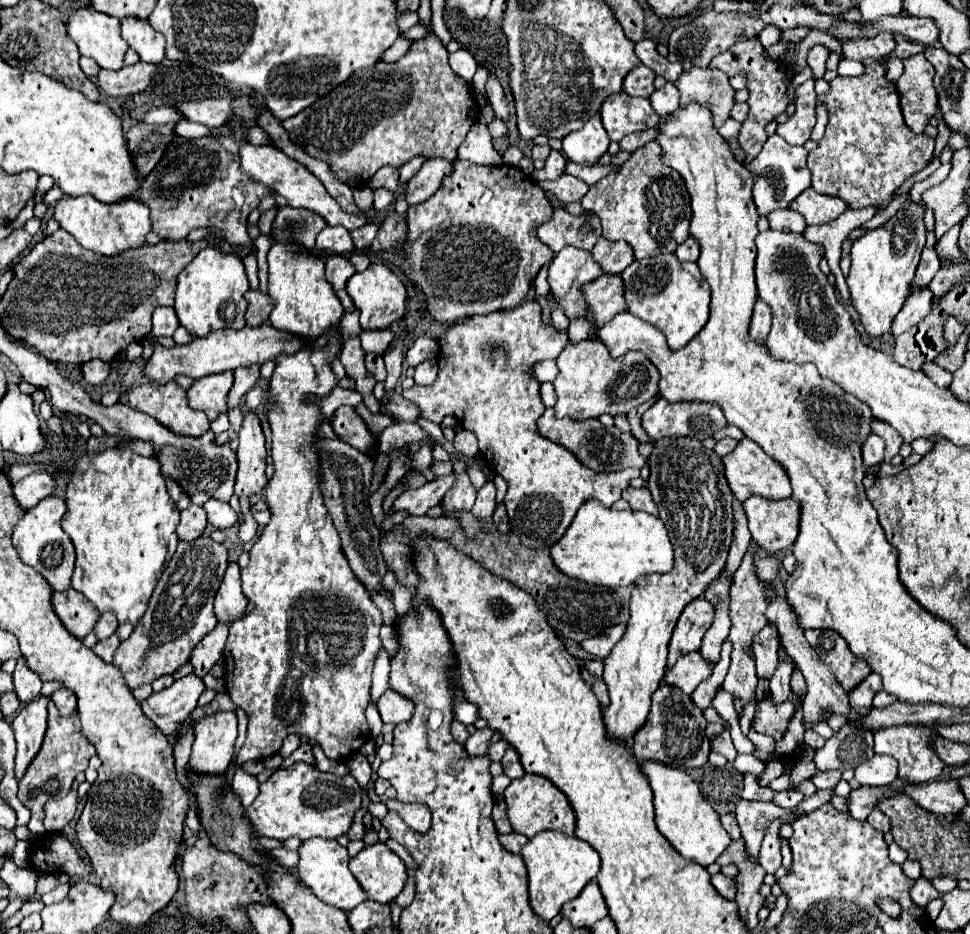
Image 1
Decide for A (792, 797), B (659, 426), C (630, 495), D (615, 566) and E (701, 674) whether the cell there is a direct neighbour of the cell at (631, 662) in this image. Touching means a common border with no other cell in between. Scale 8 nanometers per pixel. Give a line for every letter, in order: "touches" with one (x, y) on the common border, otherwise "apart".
A: apart
B: touches (678, 436)
C: touches (652, 499)
D: touches (671, 547)
E: touches (663, 675)

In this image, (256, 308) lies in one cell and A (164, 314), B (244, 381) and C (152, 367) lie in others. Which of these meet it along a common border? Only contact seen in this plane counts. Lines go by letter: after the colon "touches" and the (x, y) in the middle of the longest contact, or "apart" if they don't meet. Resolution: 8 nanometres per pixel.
A: apart
B: apart
C: touches (256, 325)

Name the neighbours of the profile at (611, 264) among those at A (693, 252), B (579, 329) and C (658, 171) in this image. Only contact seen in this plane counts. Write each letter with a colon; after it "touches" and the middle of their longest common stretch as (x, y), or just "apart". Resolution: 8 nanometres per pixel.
A: apart
B: apart
C: touches (619, 240)

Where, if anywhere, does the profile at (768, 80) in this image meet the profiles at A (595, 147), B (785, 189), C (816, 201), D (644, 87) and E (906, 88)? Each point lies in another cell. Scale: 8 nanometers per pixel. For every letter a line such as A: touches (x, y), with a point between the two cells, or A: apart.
A: apart
B: touches (758, 153)
C: apart
D: apart
E: apart

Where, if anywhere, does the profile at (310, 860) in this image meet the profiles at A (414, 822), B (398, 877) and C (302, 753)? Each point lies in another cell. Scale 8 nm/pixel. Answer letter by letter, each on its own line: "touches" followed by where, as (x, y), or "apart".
A: apart
B: touches (356, 879)
C: apart

